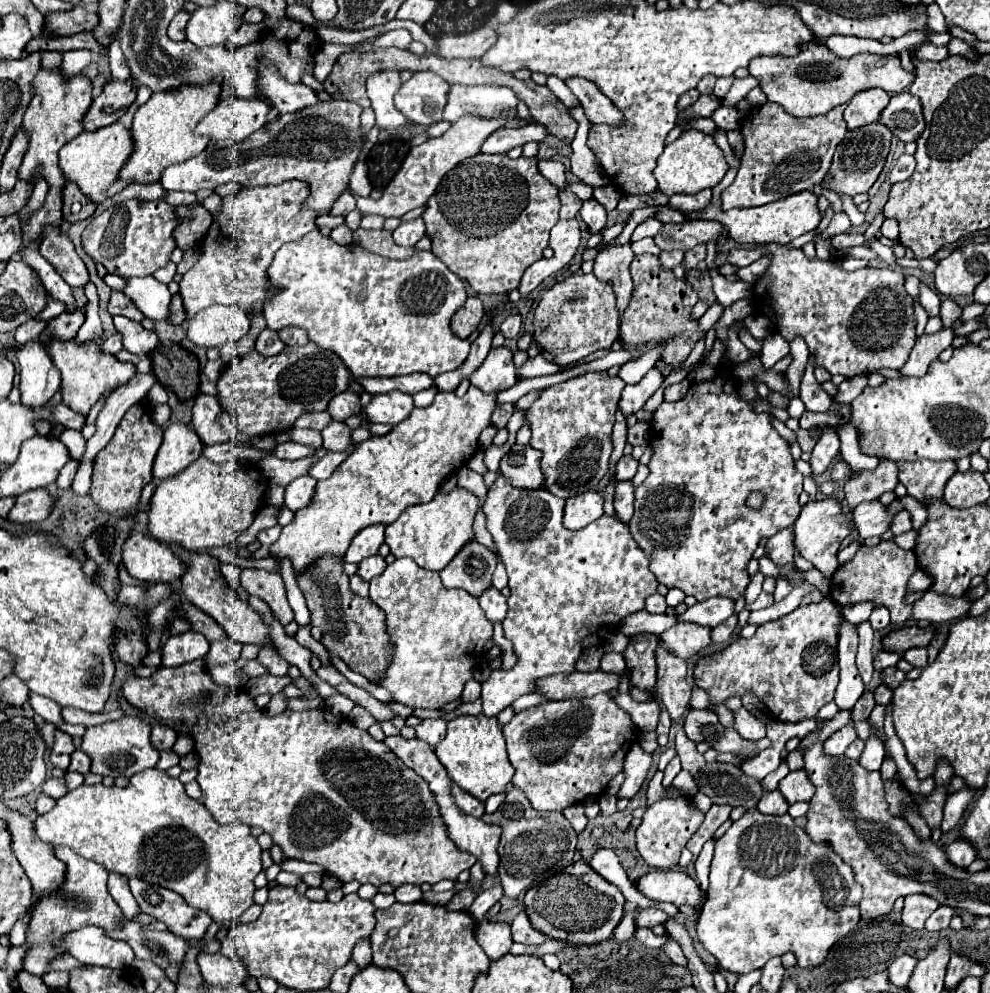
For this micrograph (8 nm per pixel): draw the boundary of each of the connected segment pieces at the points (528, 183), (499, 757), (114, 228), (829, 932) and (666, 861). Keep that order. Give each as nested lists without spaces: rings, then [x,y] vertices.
[[[479,153],[479,155],[475,155],[475,157],[471,157],[471,159],[465,159],[463,163],[459,163],[459,165],[455,165],[443,179],[441,179],[441,183],[439,183],[439,187],[435,189],[435,193],[429,197],[429,201],[427,201],[427,207],[425,207],[425,211],[423,211],[423,221],[425,221],[425,225],[427,225],[427,235],[429,235],[429,239],[431,239],[431,245],[433,245],[433,253],[455,273],[455,275],[459,275],[463,281],[467,281],[469,285],[471,285],[471,289],[473,291],[477,291],[477,293],[509,293],[509,291],[513,291],[513,289],[517,289],[519,287],[519,281],[521,281],[521,277],[523,277],[523,273],[525,273],[525,269],[531,265],[531,263],[535,263],[535,261],[539,261],[541,257],[543,257],[543,249],[549,245],[549,231],[551,231],[551,227],[559,221],[559,207],[561,207],[561,201],[559,201],[559,191],[557,191],[557,187],[551,183],[551,181],[547,181],[541,173],[539,173],[539,167],[537,167],[537,163],[539,163],[539,159],[537,157],[519,157],[519,159],[509,159],[507,155],[483,155],[483,153]]]
[[[477,715],[477,717],[457,717],[447,723],[445,739],[435,745],[437,759],[447,767],[453,783],[457,783],[463,791],[471,793],[479,801],[487,801],[489,795],[507,793],[511,777],[515,773],[513,765],[507,759],[505,737],[501,733],[501,725],[497,717]]]
[[[129,199],[107,207],[101,215],[95,215],[81,233],[81,245],[95,263],[101,263],[107,269],[107,273],[125,279],[145,277],[169,263],[169,257],[177,247],[173,237],[177,223],[175,207],[167,205],[165,201]]]
[[[757,809],[747,811],[739,821],[735,821],[725,835],[715,843],[715,855],[711,861],[711,873],[709,873],[709,893],[707,893],[707,903],[703,905],[703,913],[697,921],[697,939],[703,943],[703,947],[717,959],[717,963],[733,973],[751,973],[755,969],[763,969],[763,965],[771,959],[771,957],[779,957],[785,951],[791,951],[797,957],[797,965],[801,969],[813,969],[825,963],[829,949],[835,945],[835,941],[839,941],[841,937],[845,937],[849,931],[853,931],[859,923],[859,901],[863,897],[863,891],[859,887],[859,883],[853,879],[853,871],[851,867],[847,867],[847,863],[843,863],[843,859],[839,859],[839,855],[835,855],[829,847],[825,847],[825,843],[813,843],[807,833],[799,827],[793,825],[791,815],[763,815]]]
[[[677,795],[677,799],[661,799],[653,803],[643,815],[641,827],[637,829],[637,849],[641,857],[647,861],[647,865],[657,867],[657,869],[675,867],[679,863],[681,849],[699,829],[699,825],[703,823],[703,817],[705,815],[699,809],[689,807],[689,799],[683,795]]]

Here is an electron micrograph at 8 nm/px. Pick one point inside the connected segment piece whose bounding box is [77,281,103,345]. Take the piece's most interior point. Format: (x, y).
(91, 329)

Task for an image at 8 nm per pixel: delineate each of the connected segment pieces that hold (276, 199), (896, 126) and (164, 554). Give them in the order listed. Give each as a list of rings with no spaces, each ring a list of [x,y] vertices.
[[[289,181],[275,187],[241,189],[237,195],[223,201],[223,209],[213,219],[213,225],[203,241],[199,261],[183,275],[179,283],[179,295],[185,303],[189,319],[203,307],[217,303],[239,305],[245,311],[251,307],[263,309],[267,299],[265,271],[273,261],[275,251],[281,245],[317,229],[317,213],[301,211],[301,203],[307,199],[307,195],[309,189],[303,181]]]
[[[909,91],[893,95],[889,105],[883,109],[879,121],[887,125],[893,131],[893,135],[897,135],[901,141],[905,143],[917,141],[917,137],[923,133],[925,127],[919,97],[911,95]]]
[[[133,531],[123,545],[123,565],[135,579],[147,583],[177,583],[187,565],[165,543]]]

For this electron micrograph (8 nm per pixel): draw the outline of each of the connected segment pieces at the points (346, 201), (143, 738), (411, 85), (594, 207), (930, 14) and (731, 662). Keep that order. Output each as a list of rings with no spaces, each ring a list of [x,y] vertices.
[[[345,191],[337,201],[335,201],[335,205],[333,205],[333,209],[329,211],[331,215],[347,215],[347,213],[351,213],[355,209],[355,197],[349,193],[349,191]]]
[[[121,717],[97,727],[89,727],[83,735],[81,751],[91,759],[91,773],[109,777],[131,777],[139,771],[155,767],[159,761],[159,751],[151,745],[151,725],[137,717]]]
[[[419,71],[401,85],[395,95],[395,107],[417,125],[431,125],[441,121],[447,103],[449,83],[431,71]]]
[[[585,201],[579,215],[583,217],[583,221],[587,223],[589,231],[595,235],[595,233],[601,233],[605,229],[605,221],[607,221],[607,213],[605,213],[605,207],[597,201]]]
[[[935,3],[927,5],[927,29],[931,31],[947,31],[945,27],[945,19],[943,19],[943,13],[939,11],[939,7]]]
[[[829,597],[797,607],[781,619],[761,625],[755,637],[733,641],[723,651],[701,657],[693,671],[695,685],[705,689],[715,703],[753,691],[777,721],[815,719],[817,711],[833,701],[839,683],[837,639],[841,623],[841,609]]]

